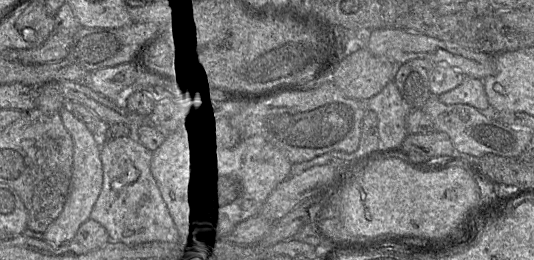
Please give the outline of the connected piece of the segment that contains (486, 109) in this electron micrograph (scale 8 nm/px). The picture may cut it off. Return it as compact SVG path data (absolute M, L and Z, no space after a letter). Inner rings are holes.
M466 76L461 84L440 94L438 98L445 104L468 104L490 116L497 112L489 104L483 80L473 77Z

